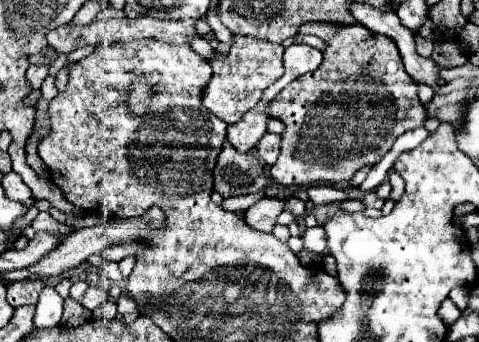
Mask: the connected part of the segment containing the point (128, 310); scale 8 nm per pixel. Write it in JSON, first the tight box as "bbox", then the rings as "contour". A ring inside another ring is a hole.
{"bbox":[117,295,139,323],"contour":[[[121,295],[117,299],[117,319],[121,319],[121,323],[133,323],[137,317],[139,317],[139,309],[135,301],[127,295]]]}

